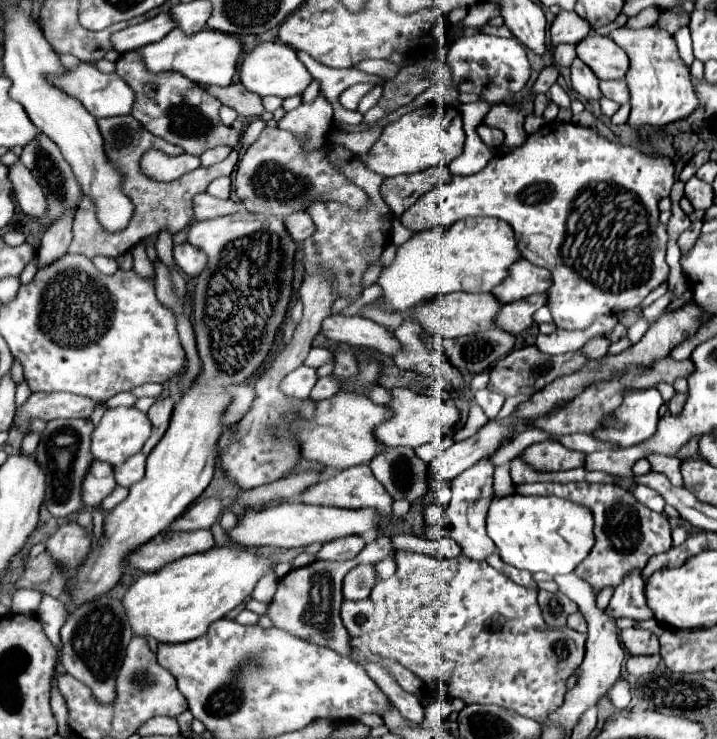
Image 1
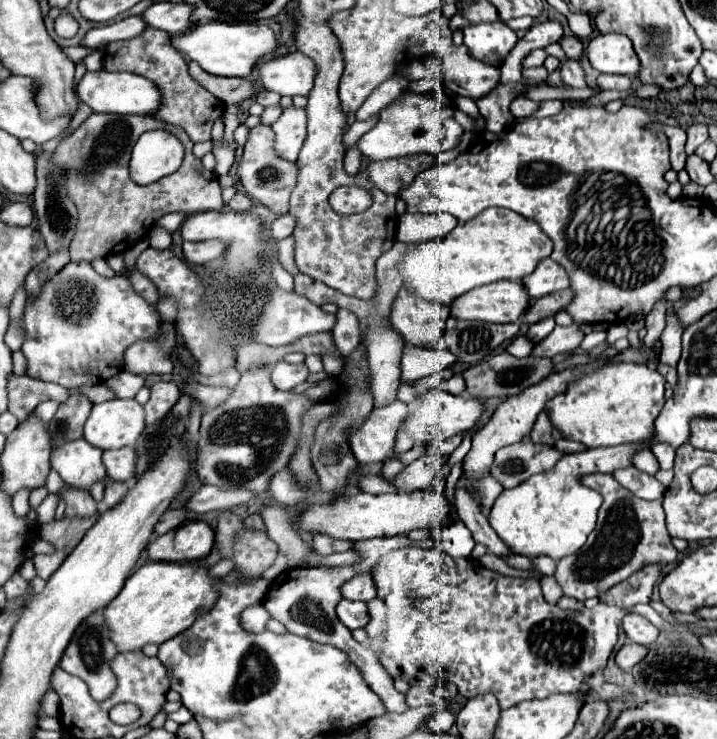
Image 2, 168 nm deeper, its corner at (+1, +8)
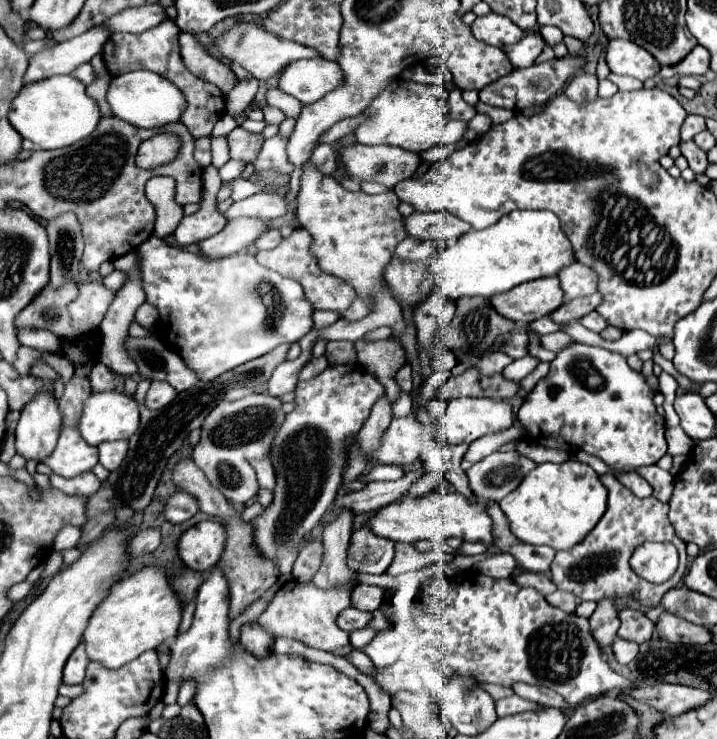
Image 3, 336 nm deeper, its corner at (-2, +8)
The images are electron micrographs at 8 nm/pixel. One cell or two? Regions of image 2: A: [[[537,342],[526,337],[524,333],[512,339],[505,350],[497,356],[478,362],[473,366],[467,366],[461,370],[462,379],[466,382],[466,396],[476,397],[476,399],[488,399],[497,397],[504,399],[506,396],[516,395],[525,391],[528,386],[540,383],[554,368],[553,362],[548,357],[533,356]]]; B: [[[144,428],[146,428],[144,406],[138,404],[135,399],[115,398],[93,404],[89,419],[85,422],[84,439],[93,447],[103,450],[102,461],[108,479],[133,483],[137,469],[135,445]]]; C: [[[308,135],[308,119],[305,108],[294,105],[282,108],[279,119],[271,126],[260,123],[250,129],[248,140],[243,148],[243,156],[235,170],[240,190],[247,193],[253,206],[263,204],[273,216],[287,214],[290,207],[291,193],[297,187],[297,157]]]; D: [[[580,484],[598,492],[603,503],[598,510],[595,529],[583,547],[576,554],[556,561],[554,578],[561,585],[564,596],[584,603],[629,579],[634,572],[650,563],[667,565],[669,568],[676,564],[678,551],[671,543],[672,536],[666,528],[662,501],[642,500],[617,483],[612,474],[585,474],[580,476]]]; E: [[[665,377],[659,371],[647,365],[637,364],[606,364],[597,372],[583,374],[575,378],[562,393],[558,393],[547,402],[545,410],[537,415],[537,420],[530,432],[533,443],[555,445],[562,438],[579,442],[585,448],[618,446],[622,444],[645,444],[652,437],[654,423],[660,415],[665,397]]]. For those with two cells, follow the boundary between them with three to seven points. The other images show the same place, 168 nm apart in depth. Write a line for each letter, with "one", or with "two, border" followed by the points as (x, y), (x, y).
A: two, border (505, 350), (517, 358), (531, 355)
B: two, border (134, 447), (124, 446), (103, 451)
C: two, border (271, 126), (273, 149), (283, 158), (296, 161)
D: one
E: two, border (545, 410), (548, 412), (549, 420), (563, 437)

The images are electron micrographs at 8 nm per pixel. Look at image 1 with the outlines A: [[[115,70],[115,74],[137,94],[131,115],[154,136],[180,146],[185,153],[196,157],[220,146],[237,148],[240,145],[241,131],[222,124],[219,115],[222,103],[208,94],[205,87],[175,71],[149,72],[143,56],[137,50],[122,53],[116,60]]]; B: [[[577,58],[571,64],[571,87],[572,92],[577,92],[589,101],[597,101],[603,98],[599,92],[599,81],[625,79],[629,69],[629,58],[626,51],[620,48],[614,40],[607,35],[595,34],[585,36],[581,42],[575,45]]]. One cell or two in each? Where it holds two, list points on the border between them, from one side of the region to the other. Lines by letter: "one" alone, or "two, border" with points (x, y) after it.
A: one
B: two, border (577, 58), (588, 66), (598, 81)

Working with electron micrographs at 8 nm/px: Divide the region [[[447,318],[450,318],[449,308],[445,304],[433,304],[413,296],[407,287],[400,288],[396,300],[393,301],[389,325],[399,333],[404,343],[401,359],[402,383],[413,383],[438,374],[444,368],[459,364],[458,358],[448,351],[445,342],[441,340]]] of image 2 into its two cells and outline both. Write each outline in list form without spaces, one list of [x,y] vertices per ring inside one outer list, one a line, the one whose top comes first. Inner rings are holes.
[[[402,287],[393,301],[389,325],[399,333],[404,345],[448,351],[441,340],[447,318],[449,308],[445,304],[422,300]]]
[[[404,345],[401,359],[401,382],[413,383],[433,376],[444,368],[459,364],[458,358],[449,351],[438,351]]]

